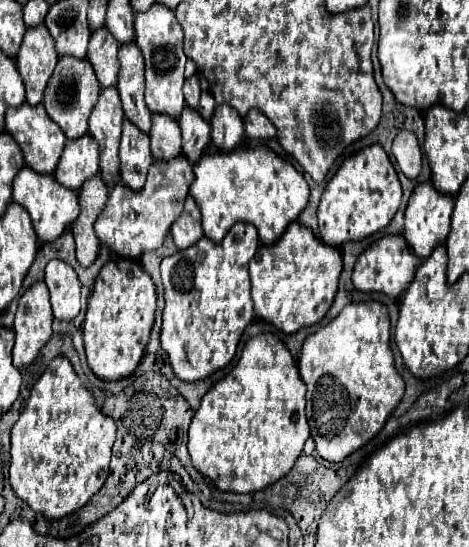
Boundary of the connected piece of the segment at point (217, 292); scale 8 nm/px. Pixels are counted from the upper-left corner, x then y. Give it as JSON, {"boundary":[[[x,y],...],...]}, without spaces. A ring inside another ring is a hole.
{"boundary":[[[236,223],[230,227],[226,237],[220,243],[202,237],[196,245],[176,251],[170,257],[164,257],[160,271],[164,283],[164,319],[162,319],[162,349],[168,353],[170,365],[174,373],[182,381],[200,381],[212,375],[214,371],[226,367],[236,355],[238,341],[246,329],[246,325],[254,317],[252,299],[250,299],[250,277],[248,263],[254,257],[258,247],[258,231],[250,223]]]}

